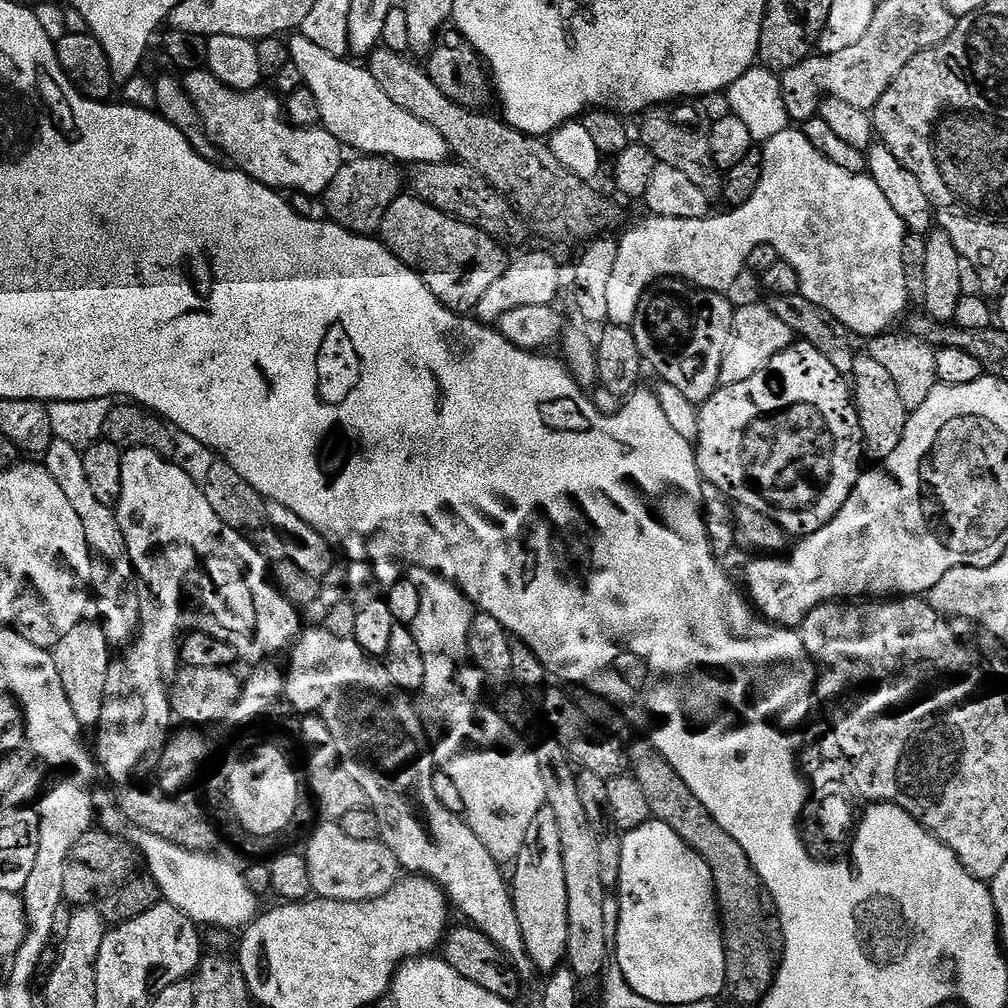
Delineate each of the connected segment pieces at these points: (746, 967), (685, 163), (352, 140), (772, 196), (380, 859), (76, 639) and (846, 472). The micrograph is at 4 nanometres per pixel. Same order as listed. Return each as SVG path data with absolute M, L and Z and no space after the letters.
M655 758L638 773L638 779L647 789L649 804L655 819L665 821L689 846L712 867L716 879L716 895L724 925L724 945L728 948L727 987L744 1004L759 1005L776 981L776 971L784 950L784 930L768 888L758 870L750 862L746 850L734 842L722 826L702 806L702 802L672 771L667 762Z
M683 104L657 105L641 115L640 136L634 124L628 127L629 143L640 141L651 149L659 163L682 170L710 200L719 199L724 193L723 173L714 162L710 147L710 130L713 117L696 106Z
M301 34L293 35L291 39L287 41L290 63L298 66L298 70L302 70L304 87L310 89L318 98L320 124L328 128L330 134L334 134L334 138L338 138L341 144L349 149L357 148L355 151L360 154L382 156L389 160L403 162L405 165L407 165L406 163L412 164L411 166L442 164L449 159L450 149L446 138L442 138L442 134L438 134L438 130L434 130L434 126L430 126L430 122L422 122L422 118L414 118L414 114L410 114L406 110L402 110L402 106L396 106L394 102L390 102L386 90L382 90L382 86L378 86L378 82L374 82L367 67L360 65L359 68L358 65L351 64L349 61L351 59L330 54L329 51L322 50L321 46Z
M792 126L782 130L782 134L774 134L774 138L763 141L762 151L762 182L758 182L758 190L754 190L754 198L750 198L750 202L724 210L728 212L721 216L709 214L703 220L649 215L648 220L634 225L624 237L619 237L618 262L614 262L614 274L610 278L608 320L613 325L631 325L644 291L657 280L679 278L697 288L727 293L728 288L735 286L736 279L746 272L750 250L763 244L773 244L780 259L794 266L804 298L828 310L834 319L844 323L857 337L881 336L895 325L892 323L900 315L903 317L909 311L910 293L904 269L906 229L902 218L894 212L894 206L890 206L886 194L878 190L871 176L842 170L842 166L823 156L802 130L796 129L795 132Z
M320 822L313 830L306 857L313 893L322 900L373 900L390 891L402 876L398 858L387 843L380 840L361 842L358 838L350 838L350 834L346 834L346 830L342 830L336 822Z
M96 618L78 622L78 626L74 626L74 630L70 630L70 634L66 634L54 649L66 698L70 698L74 714L78 714L81 724L88 730L95 729L104 716L104 696L110 690L108 671L112 668L112 652L114 648L106 638L106 630Z
M794 342L789 348L782 350L774 358L770 358L770 362L766 362L763 372L746 378L746 382L726 384L717 388L714 395L705 404L699 405L698 411L700 425L694 447L696 449L696 464L700 467L701 477L711 487L713 484L714 487L721 488L724 492L732 491L731 499L737 505L753 508L774 518L774 522L778 522L791 537L803 538L809 536L814 530L826 526L826 522L830 522L836 517L838 510L842 510L846 498L850 498L854 486L860 481L862 471L860 463L865 463L866 457L864 455L864 435L860 425L860 409L856 406L853 389L844 375L834 368L833 363L826 358L826 355L822 354L822 350L816 349L810 343Z

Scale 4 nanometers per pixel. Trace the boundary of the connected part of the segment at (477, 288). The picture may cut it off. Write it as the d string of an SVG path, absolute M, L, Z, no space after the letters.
M401 194L382 218L379 239L403 264L415 268L424 284L447 308L471 313L482 302L482 294L506 274L510 263L505 245L475 224L447 216L415 194Z

